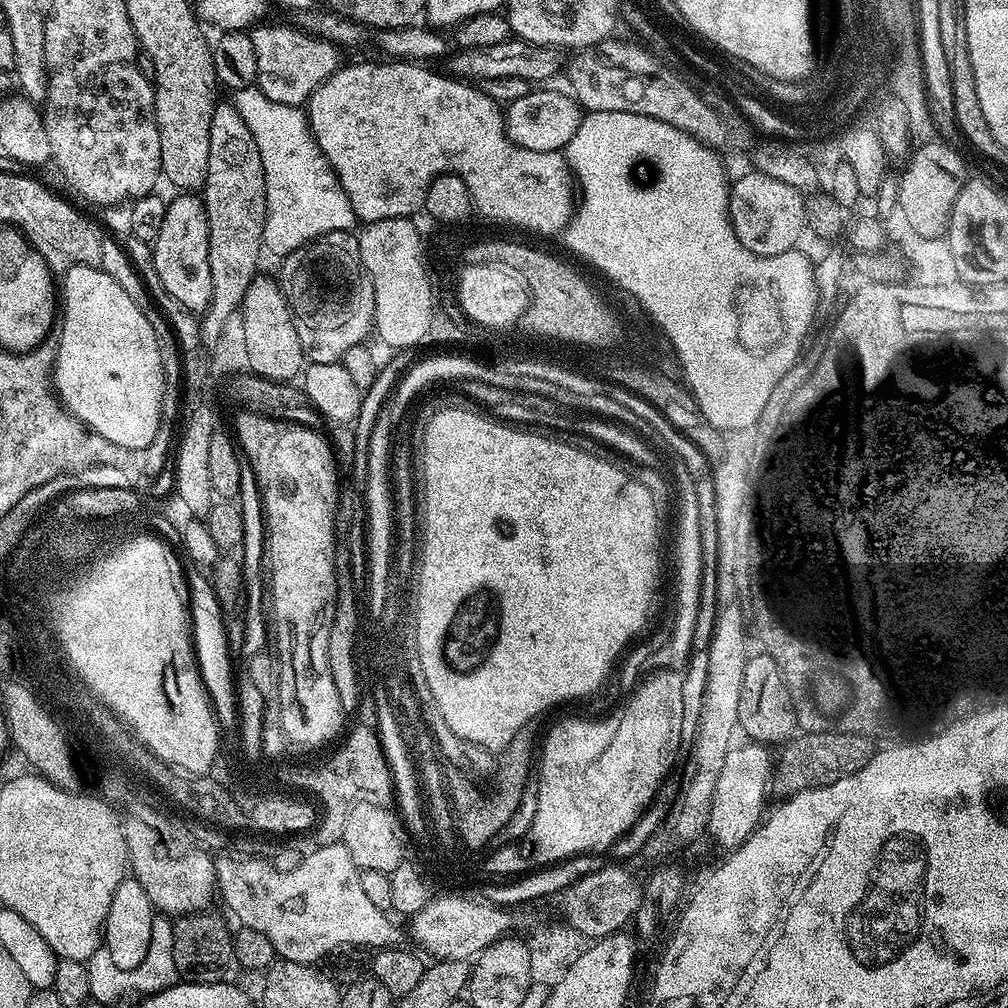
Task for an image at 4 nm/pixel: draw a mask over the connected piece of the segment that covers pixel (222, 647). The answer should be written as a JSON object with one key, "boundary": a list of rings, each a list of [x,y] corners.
{"boundary":[[[197,567],[185,569],[186,590],[188,593],[190,631],[193,638],[193,648],[196,652],[196,663],[199,666],[200,677],[207,688],[209,699],[213,704],[219,725],[225,730],[237,729],[237,691],[236,680],[232,678],[232,653],[226,642],[225,626],[221,621],[221,608],[214,594],[211,581]]]}

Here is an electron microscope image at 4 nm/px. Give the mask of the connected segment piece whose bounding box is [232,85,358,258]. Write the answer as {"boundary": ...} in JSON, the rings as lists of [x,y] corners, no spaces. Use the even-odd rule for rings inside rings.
{"boundary":[[[256,85],[237,89],[232,103],[258,144],[262,168],[265,171],[266,212],[263,247],[268,252],[272,251],[276,258],[283,258],[289,252],[301,248],[303,244],[317,240],[319,236],[355,229],[355,224],[358,224],[356,211],[350,206],[350,198],[344,193],[336,172],[328,165],[328,159],[324,157],[318,142],[312,136],[307,113],[297,105],[273,102]]]}

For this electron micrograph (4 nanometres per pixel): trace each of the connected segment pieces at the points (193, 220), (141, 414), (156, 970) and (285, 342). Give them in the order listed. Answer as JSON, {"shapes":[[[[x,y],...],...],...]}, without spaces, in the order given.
{"shapes":[[[[176,194],[168,200],[166,219],[162,222],[155,244],[151,245],[154,269],[158,278],[170,298],[177,300],[188,312],[203,314],[211,302],[211,274],[210,274],[210,226],[208,225],[207,210],[203,199],[196,194]]],[[[75,265],[63,274],[62,281],[64,281],[64,288],[62,284],[62,319],[58,324],[60,336],[58,335],[56,340],[57,358],[54,367],[55,395],[68,412],[93,432],[101,435],[102,438],[109,439],[110,442],[117,443],[118,446],[148,447],[158,432],[162,402],[164,401],[164,358],[158,350],[158,338],[154,334],[154,326],[150,326],[150,322],[146,318],[146,314],[142,314],[138,302],[134,302],[134,298],[130,298],[130,294],[126,294],[126,290],[122,290],[122,286],[118,286],[118,282],[114,282],[114,278],[110,278],[110,274],[102,274],[102,270],[94,270],[90,266]]],[[[157,914],[154,918],[154,926],[150,930],[150,950],[146,950],[146,958],[142,958],[142,962],[139,963],[138,966],[134,966],[132,970],[122,970],[110,959],[110,954],[107,952],[107,950],[104,949],[103,946],[101,946],[98,950],[94,950],[94,954],[91,956],[90,959],[87,960],[87,966],[88,966],[88,973],[90,974],[90,997],[93,1001],[97,1000],[100,1004],[112,1004],[115,1002],[115,1000],[124,1000],[127,998],[127,996],[136,996],[139,997],[141,994],[143,994],[145,997],[153,996],[156,992],[161,992],[162,990],[166,990],[167,988],[171,988],[173,984],[177,983],[181,979],[180,974],[178,972],[178,969],[176,965],[174,964],[174,930],[173,930],[173,921],[169,919],[167,915],[164,914]]],[[[263,274],[257,275],[246,290],[239,309],[241,325],[245,327],[246,349],[249,354],[249,373],[267,380],[292,382],[304,372],[306,361],[302,342],[298,342],[298,330],[294,330],[292,315],[279,283],[267,280]]]]}

